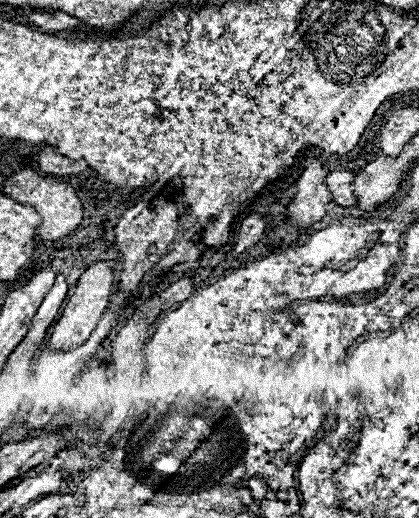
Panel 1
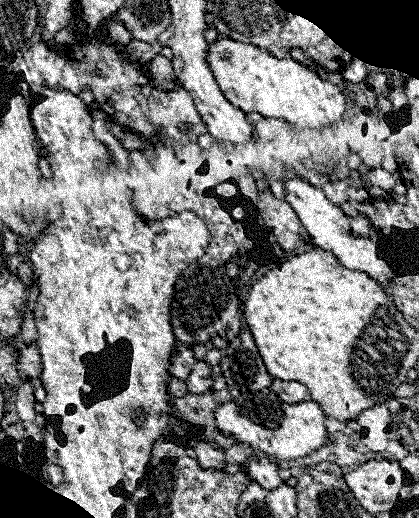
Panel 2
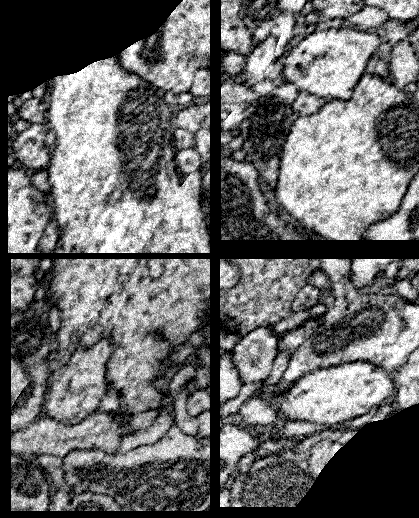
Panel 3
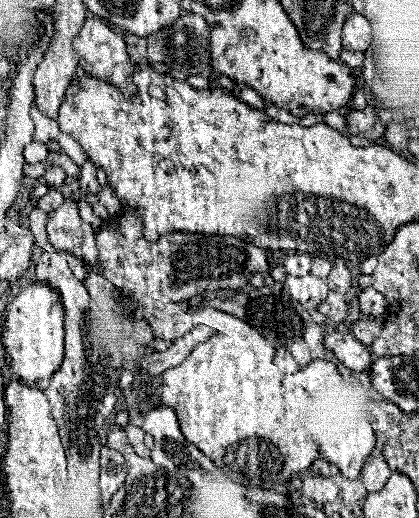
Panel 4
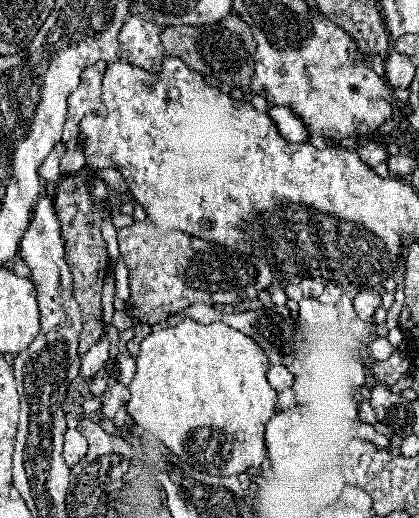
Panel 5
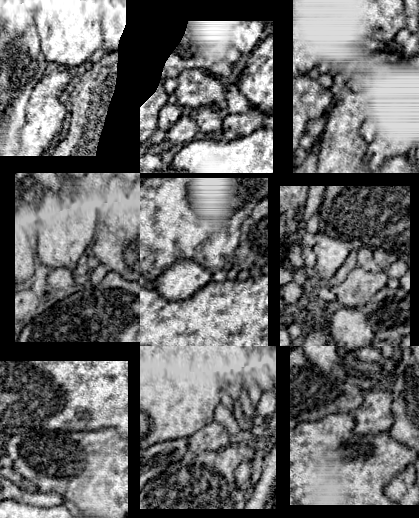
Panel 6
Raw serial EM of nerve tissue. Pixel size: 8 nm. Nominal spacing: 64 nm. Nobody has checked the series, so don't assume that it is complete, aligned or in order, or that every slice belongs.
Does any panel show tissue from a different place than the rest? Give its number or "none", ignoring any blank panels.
1

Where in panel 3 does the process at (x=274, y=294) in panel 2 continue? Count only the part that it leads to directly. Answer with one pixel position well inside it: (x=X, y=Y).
(x=349, y=162)

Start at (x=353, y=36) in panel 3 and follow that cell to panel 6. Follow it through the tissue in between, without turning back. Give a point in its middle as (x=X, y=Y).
(x=63, y=234)

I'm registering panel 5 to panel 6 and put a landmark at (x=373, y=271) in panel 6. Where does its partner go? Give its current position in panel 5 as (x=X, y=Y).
(x=318, y=302)

